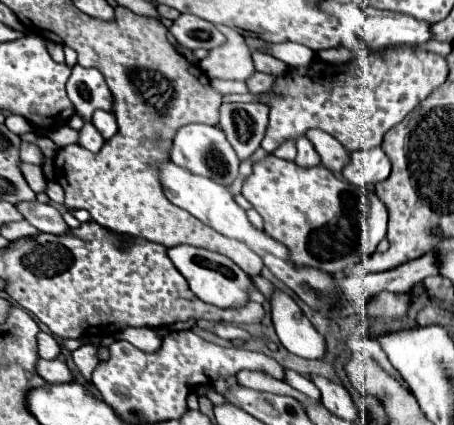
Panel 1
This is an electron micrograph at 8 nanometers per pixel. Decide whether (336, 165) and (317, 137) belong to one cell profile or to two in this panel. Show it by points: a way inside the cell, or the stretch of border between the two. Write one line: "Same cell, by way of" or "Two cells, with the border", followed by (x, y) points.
Same cell, by way of (332, 164)

